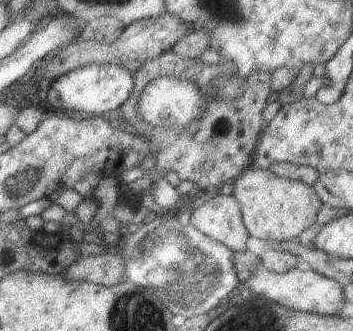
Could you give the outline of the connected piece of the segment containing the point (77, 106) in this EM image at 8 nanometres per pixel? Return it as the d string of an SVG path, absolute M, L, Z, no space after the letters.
M88 64L61 75L51 82L48 89L50 103L56 109L89 113L90 116L106 116L108 111L118 109L134 89L133 72L122 69L118 64Z

